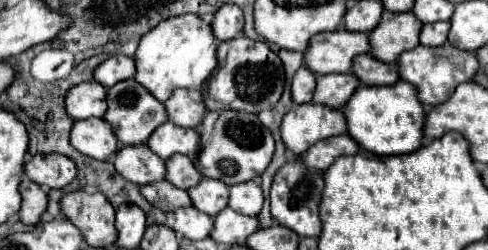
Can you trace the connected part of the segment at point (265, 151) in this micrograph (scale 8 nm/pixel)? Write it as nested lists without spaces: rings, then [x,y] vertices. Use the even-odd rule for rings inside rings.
[[[224,110],[224,112],[206,112],[202,130],[200,130],[200,148],[192,156],[196,170],[214,180],[222,180],[226,186],[248,182],[260,176],[274,154],[274,138],[266,126],[258,122],[258,116]]]

